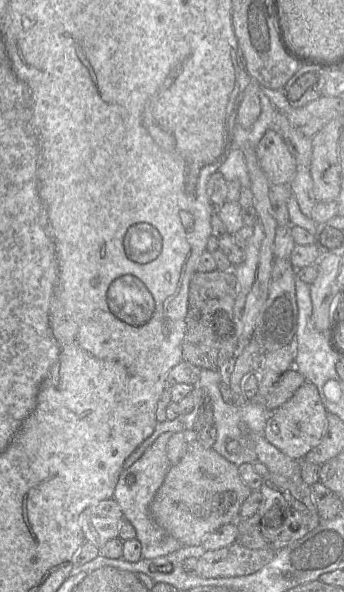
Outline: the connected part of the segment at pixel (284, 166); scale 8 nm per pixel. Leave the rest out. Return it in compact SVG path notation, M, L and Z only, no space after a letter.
M274 127L268 129L259 141L256 154L270 185L289 185L296 175L297 163Z

